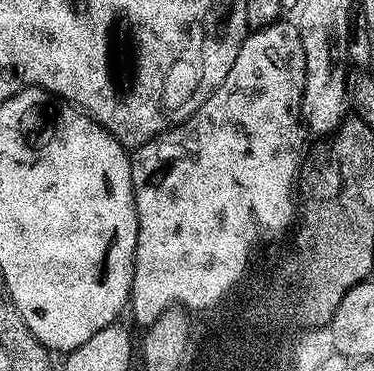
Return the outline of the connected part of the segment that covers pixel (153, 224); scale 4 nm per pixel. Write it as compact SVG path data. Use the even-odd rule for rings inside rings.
M277 21L264 27L249 30L242 41L242 49L238 49L238 57L234 57L234 65L230 65L230 73L226 73L226 81L214 89L214 93L198 108L189 119L185 119L167 131L157 135L146 145L135 148L132 161L132 192L136 202L138 217L138 241L136 242L136 264L132 270L132 293L130 296L130 312L141 323L141 328L152 326L158 317L170 305L172 299L181 303L192 304L192 307L205 307L213 304L227 288L232 287L233 280L243 270L247 258L248 241L259 238L262 234L271 234L271 230L279 230L288 222L289 215L289 183L296 168L297 152L300 150L300 135L305 128L300 117L300 98L304 92L306 81L306 53L302 49L302 37L295 22Z

